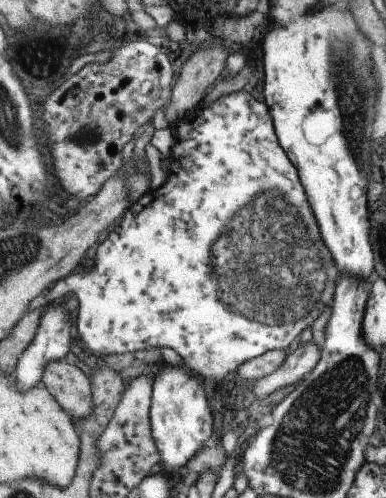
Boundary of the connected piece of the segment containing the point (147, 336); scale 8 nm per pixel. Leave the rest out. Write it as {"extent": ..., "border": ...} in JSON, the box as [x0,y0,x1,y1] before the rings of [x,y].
{"extent":[25,90,339,390],"border":[[[242,90],[230,92],[216,98],[214,102],[204,105],[204,100],[196,108],[188,110],[182,118],[167,124],[170,134],[174,137],[174,144],[168,155],[169,164],[166,180],[157,188],[147,190],[142,196],[129,205],[124,211],[120,224],[116,230],[110,230],[104,242],[98,246],[94,254],[94,268],[88,272],[76,272],[72,276],[57,280],[51,290],[45,295],[36,295],[32,302],[26,306],[25,313],[32,312],[48,301],[60,298],[68,292],[76,296],[76,304],[73,304],[73,323],[76,328],[74,335],[80,338],[84,346],[81,357],[89,363],[94,358],[100,358],[104,354],[118,355],[124,352],[131,353],[134,350],[146,350],[146,348],[172,348],[183,364],[190,371],[198,374],[208,390],[223,381],[230,381],[232,374],[240,364],[252,358],[256,358],[272,349],[281,350],[295,343],[300,332],[310,328],[312,322],[323,311],[325,306],[330,308],[336,279],[339,278],[338,268],[333,264],[332,256],[328,248],[324,246],[316,226],[316,220],[312,216],[306,200],[306,194],[300,184],[296,169],[288,160],[286,154],[277,143],[276,133],[268,109],[265,104],[255,100],[248,92]]]}

